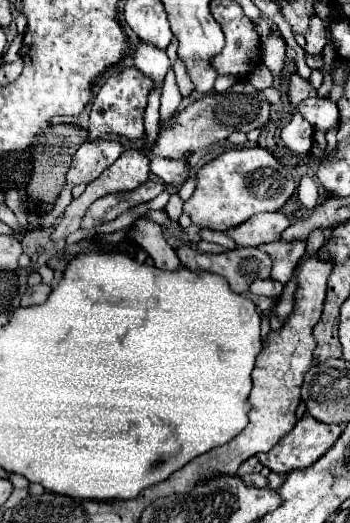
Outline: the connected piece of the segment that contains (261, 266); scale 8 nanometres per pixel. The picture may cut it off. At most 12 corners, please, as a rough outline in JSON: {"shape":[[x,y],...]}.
{"shape":[[180,247],[188,267],[222,275],[234,293],[268,279],[272,259],[258,249],[218,255]]}

